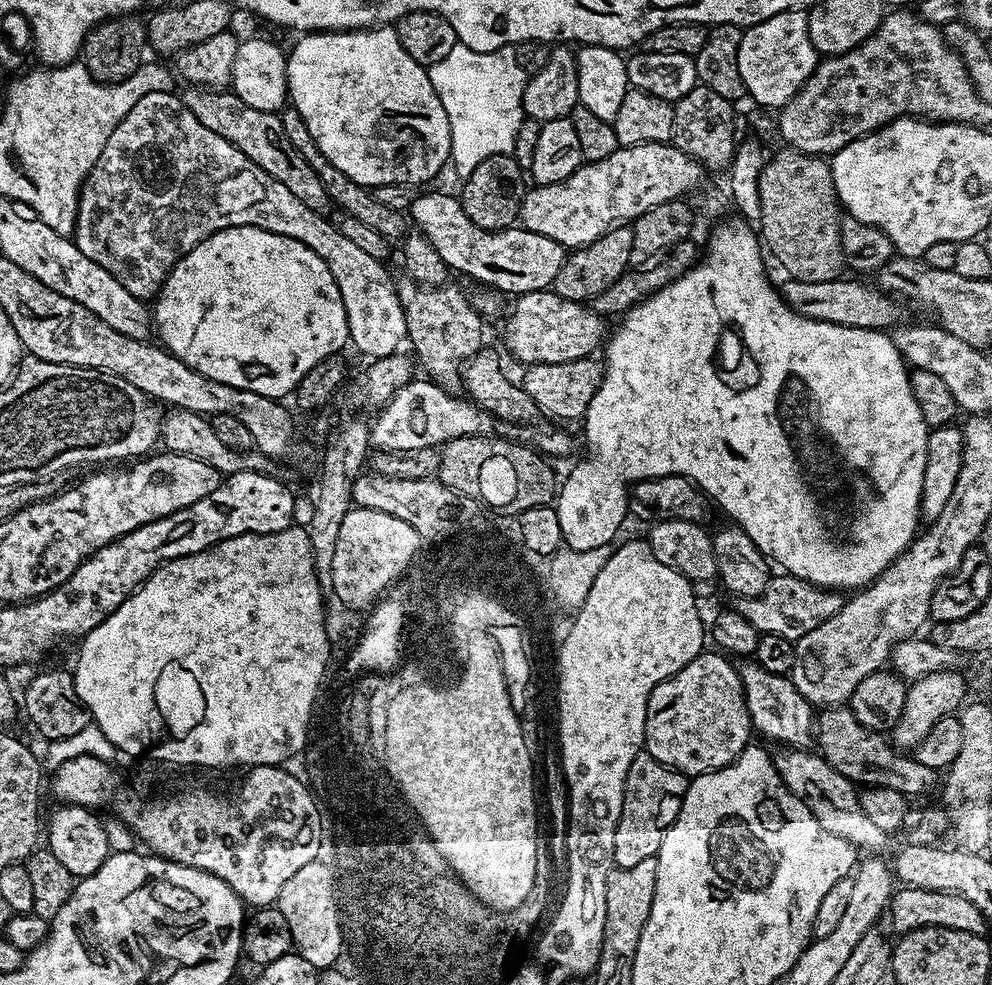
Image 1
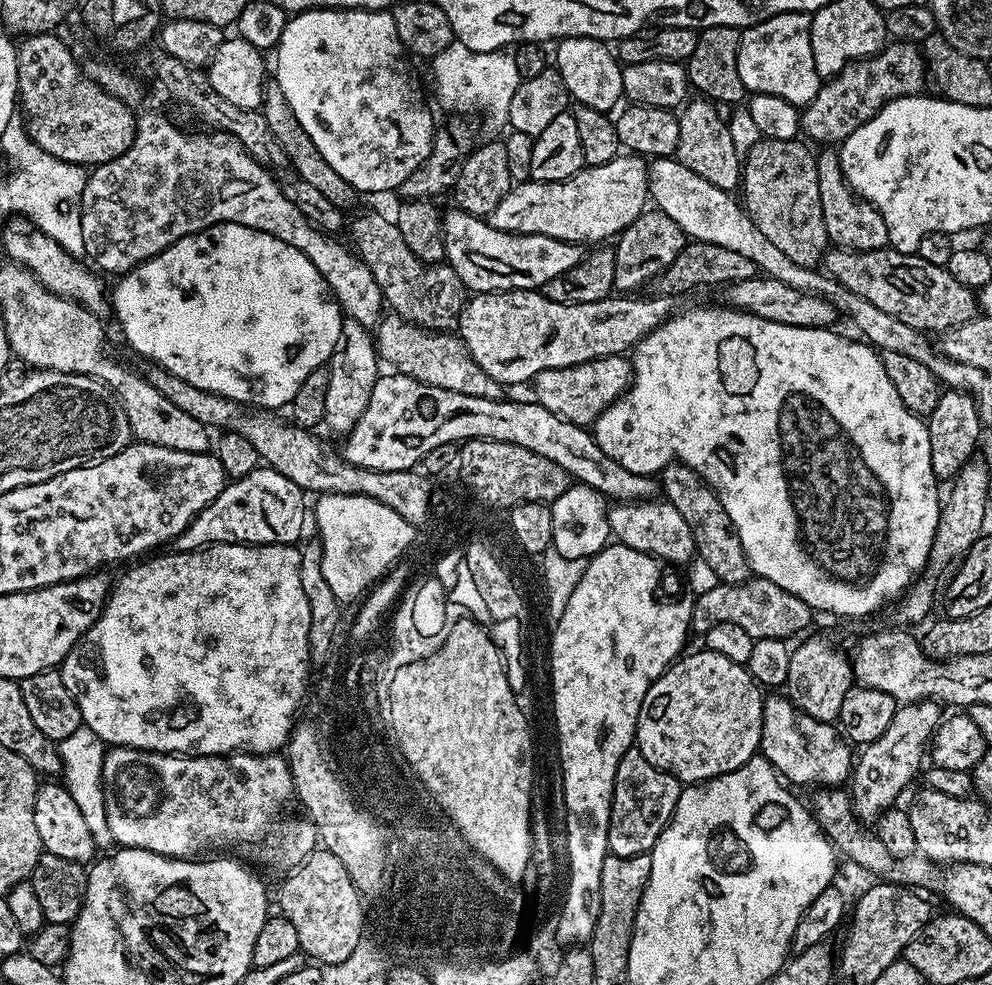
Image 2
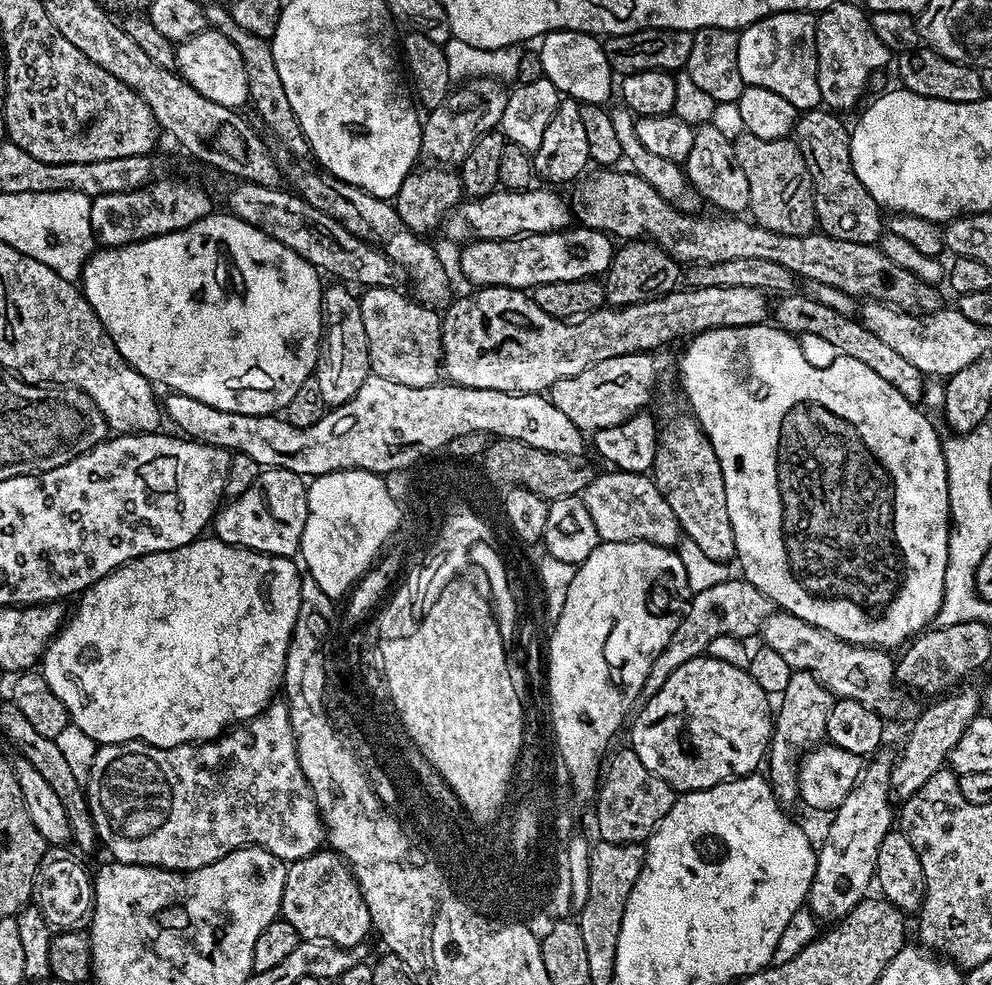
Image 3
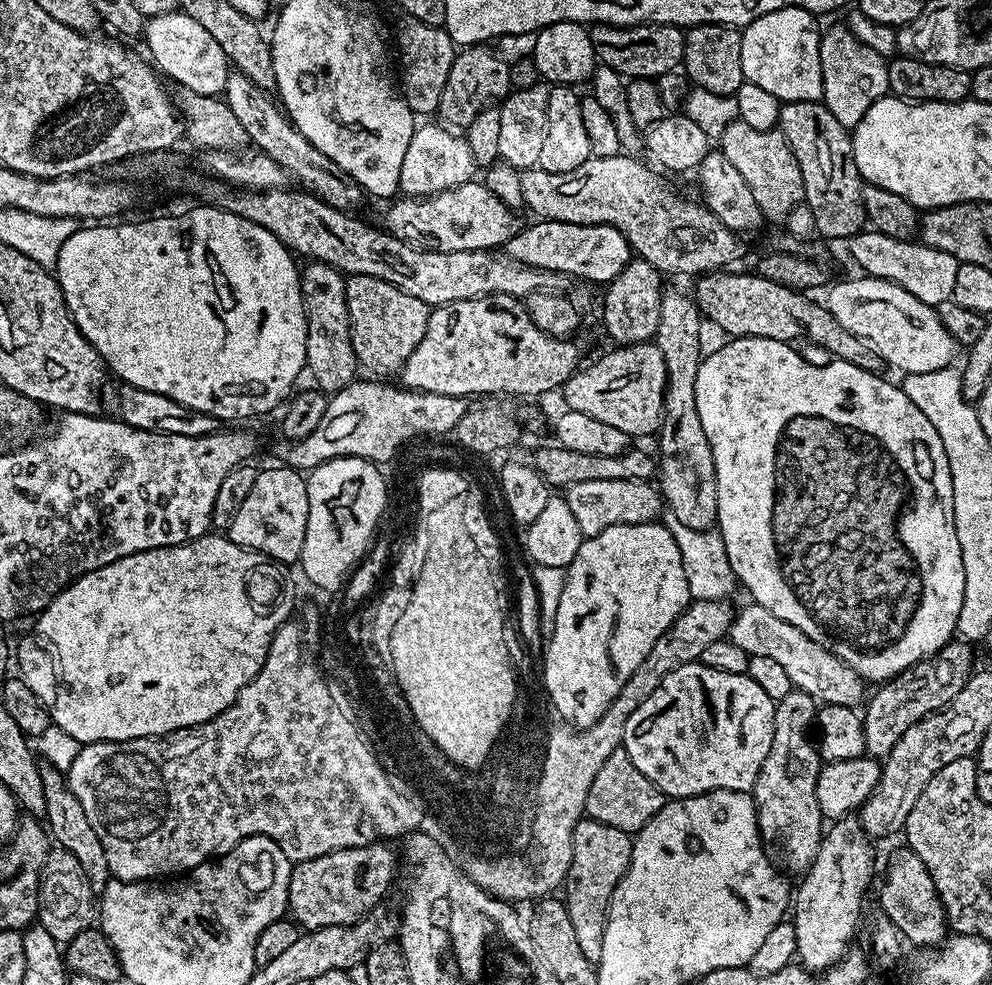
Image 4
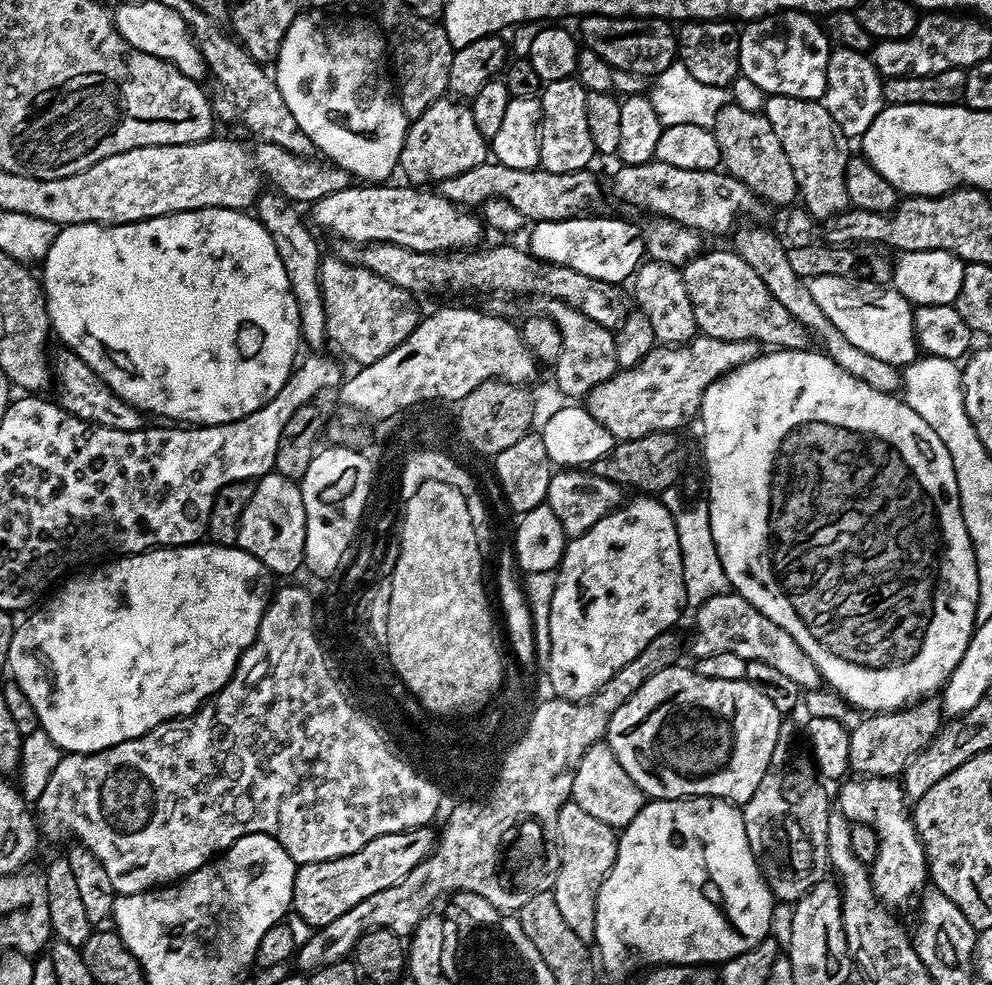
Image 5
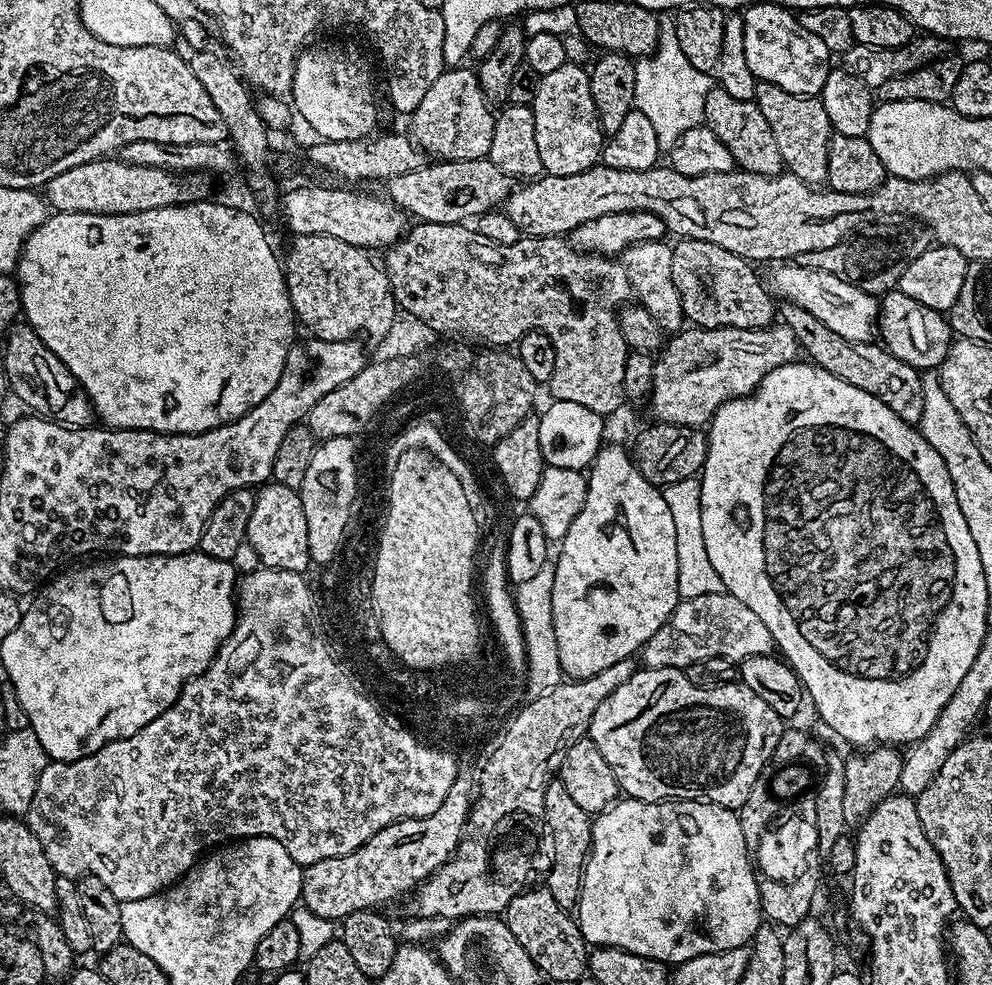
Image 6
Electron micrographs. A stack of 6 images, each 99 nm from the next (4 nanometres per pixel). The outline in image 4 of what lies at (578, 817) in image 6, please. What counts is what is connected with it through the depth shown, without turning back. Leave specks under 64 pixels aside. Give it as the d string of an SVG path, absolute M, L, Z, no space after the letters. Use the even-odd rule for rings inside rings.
M583 818L573 828L573 862L566 879L566 903L582 954L586 954L586 958L590 958L595 965L602 958L602 940L606 938L610 898L630 866L632 842L633 837L629 833L597 820Z

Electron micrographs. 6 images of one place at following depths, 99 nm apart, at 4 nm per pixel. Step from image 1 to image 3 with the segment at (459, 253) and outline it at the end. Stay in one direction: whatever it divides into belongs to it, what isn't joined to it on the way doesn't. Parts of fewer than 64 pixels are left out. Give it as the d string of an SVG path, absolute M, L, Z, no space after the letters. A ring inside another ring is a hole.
M569 226L558 232L525 234L515 240L473 240L461 248L460 272L472 286L531 290L546 282L603 277L612 261L614 240L597 228Z

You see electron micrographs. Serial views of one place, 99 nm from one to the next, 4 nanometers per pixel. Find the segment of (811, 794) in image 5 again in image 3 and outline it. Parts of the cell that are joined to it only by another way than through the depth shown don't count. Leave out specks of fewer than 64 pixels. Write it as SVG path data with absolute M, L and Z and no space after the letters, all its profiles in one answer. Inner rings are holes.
M793 671L790 683L784 692L779 693L778 700L780 708L778 704L774 712L772 742L766 753L766 776L776 793L776 799L781 805L788 806L798 796L796 773L802 753L817 747L825 739L826 718L830 718L834 697L809 672Z

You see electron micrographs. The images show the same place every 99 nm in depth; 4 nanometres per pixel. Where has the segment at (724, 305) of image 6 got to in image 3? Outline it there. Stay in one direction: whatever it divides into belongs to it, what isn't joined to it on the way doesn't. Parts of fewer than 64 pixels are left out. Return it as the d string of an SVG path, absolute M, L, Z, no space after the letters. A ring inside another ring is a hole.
M784 294L777 300L780 301L774 304L775 327L793 334L805 332L808 336L817 336L830 347L837 348L835 351L839 355L858 358L858 362L870 366L874 374L890 382L890 386L894 386L894 390L898 390L898 394L902 394L902 398L910 403L919 405L923 401L926 383L924 373L918 370L918 366L902 358L902 354L895 352L887 342L882 342L882 338L878 338L878 334L871 332L855 315L838 314L838 310L830 310L830 306L822 306L822 302L811 300L806 294Z

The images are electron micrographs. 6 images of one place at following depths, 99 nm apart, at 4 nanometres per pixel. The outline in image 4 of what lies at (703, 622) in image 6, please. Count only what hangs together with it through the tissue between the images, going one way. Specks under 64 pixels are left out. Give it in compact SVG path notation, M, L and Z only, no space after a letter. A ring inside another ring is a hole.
M748 602L744 609L737 611L729 627L727 639L734 642L734 646L742 646L746 654L771 658L786 669L793 689L810 694L821 705L847 704L860 706L865 703L866 681L854 669L846 666L830 650L818 646L814 638L806 638L798 626L790 626L790 622L782 622L778 614L770 614L761 604Z

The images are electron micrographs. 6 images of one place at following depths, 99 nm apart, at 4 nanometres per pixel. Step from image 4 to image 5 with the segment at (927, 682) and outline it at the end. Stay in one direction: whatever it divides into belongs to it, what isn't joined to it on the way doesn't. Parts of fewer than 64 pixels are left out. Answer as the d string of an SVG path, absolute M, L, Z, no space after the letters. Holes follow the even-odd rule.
M928 698L915 706L897 708L894 712L874 712L865 715L856 725L851 725L849 769L865 776L899 777L915 755L923 752L942 727L940 701Z

